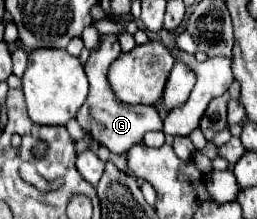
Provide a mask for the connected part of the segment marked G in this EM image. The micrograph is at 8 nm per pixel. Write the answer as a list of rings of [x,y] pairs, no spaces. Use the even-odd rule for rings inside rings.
[[[104,35],[100,49],[90,53],[90,57],[84,65],[86,77],[90,81],[90,93],[88,93],[88,99],[84,101],[82,109],[78,111],[76,119],[92,139],[106,145],[112,153],[126,153],[132,145],[142,143],[144,133],[162,131],[162,119],[154,107],[126,105],[126,103],[118,101],[118,97],[114,95],[114,91],[108,85],[108,67],[112,65],[112,61],[118,55],[120,55],[120,43],[118,43],[116,35]]]

